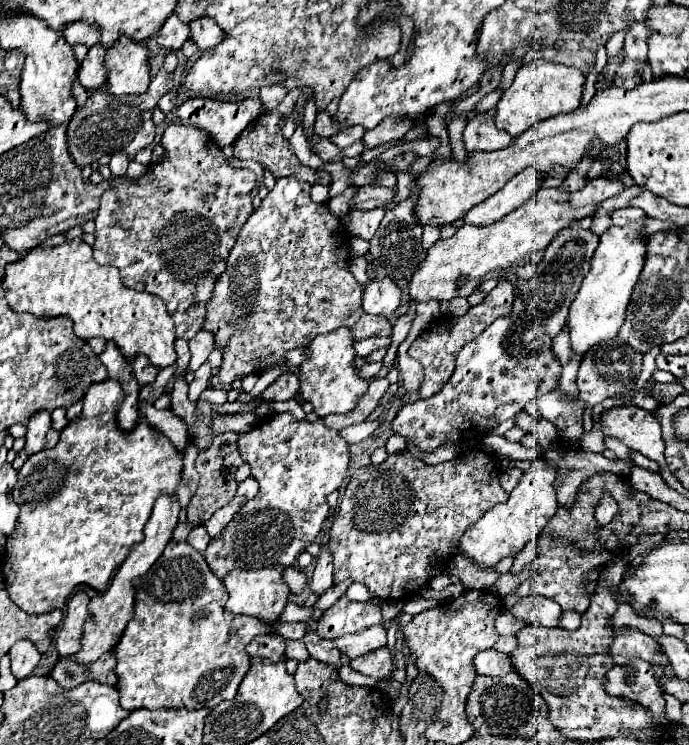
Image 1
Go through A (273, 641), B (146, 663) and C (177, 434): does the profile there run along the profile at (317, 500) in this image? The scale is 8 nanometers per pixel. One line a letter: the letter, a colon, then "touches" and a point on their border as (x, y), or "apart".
A: apart
B: touches (209, 567)
C: apart

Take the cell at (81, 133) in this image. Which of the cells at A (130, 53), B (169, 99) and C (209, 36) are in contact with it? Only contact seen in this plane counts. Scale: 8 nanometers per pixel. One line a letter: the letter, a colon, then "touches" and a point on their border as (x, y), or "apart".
A: touches (126, 94)
B: touches (159, 98)
C: apart

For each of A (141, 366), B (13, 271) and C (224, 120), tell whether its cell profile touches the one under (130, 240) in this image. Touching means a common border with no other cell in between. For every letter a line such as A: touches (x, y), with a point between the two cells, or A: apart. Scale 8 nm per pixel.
A: apart
B: touches (137, 289)
C: touches (201, 129)

